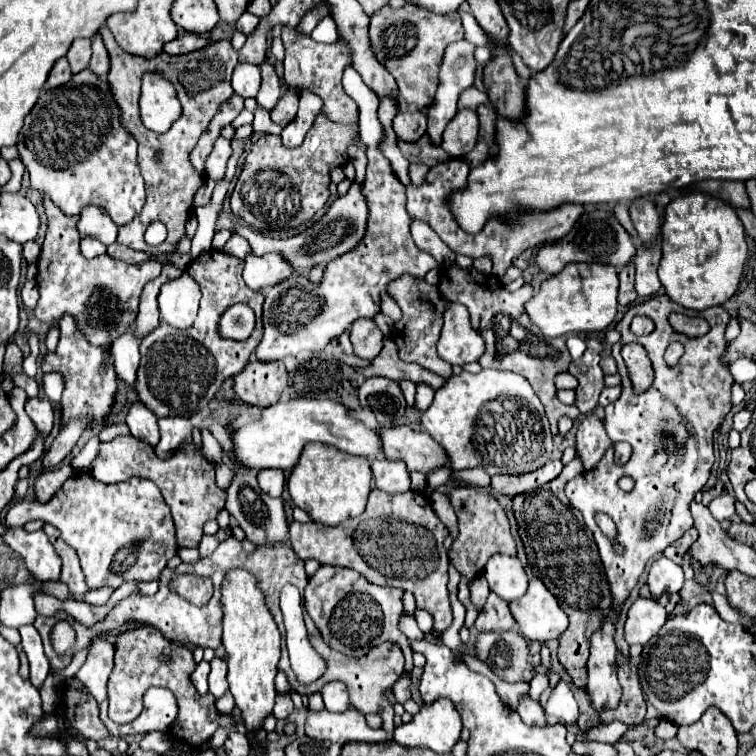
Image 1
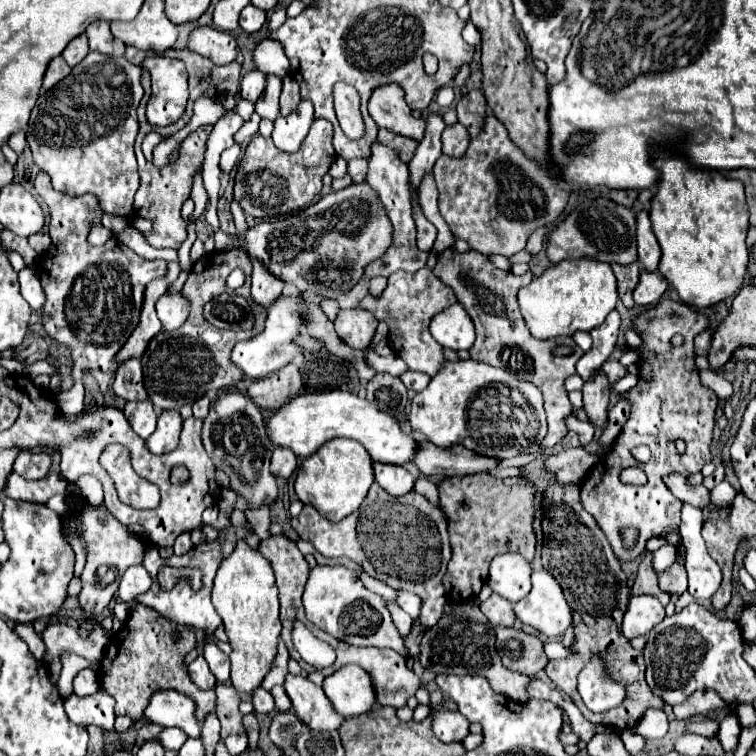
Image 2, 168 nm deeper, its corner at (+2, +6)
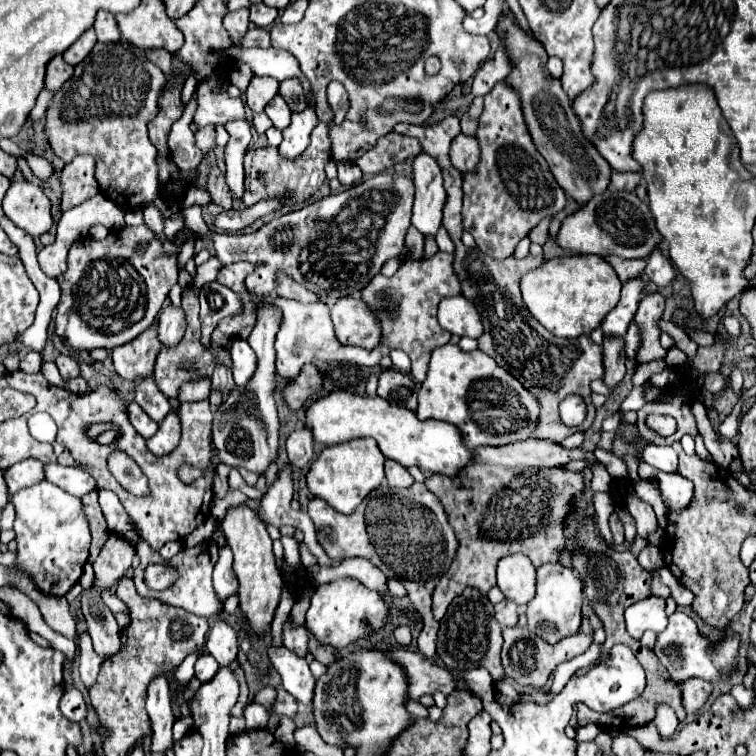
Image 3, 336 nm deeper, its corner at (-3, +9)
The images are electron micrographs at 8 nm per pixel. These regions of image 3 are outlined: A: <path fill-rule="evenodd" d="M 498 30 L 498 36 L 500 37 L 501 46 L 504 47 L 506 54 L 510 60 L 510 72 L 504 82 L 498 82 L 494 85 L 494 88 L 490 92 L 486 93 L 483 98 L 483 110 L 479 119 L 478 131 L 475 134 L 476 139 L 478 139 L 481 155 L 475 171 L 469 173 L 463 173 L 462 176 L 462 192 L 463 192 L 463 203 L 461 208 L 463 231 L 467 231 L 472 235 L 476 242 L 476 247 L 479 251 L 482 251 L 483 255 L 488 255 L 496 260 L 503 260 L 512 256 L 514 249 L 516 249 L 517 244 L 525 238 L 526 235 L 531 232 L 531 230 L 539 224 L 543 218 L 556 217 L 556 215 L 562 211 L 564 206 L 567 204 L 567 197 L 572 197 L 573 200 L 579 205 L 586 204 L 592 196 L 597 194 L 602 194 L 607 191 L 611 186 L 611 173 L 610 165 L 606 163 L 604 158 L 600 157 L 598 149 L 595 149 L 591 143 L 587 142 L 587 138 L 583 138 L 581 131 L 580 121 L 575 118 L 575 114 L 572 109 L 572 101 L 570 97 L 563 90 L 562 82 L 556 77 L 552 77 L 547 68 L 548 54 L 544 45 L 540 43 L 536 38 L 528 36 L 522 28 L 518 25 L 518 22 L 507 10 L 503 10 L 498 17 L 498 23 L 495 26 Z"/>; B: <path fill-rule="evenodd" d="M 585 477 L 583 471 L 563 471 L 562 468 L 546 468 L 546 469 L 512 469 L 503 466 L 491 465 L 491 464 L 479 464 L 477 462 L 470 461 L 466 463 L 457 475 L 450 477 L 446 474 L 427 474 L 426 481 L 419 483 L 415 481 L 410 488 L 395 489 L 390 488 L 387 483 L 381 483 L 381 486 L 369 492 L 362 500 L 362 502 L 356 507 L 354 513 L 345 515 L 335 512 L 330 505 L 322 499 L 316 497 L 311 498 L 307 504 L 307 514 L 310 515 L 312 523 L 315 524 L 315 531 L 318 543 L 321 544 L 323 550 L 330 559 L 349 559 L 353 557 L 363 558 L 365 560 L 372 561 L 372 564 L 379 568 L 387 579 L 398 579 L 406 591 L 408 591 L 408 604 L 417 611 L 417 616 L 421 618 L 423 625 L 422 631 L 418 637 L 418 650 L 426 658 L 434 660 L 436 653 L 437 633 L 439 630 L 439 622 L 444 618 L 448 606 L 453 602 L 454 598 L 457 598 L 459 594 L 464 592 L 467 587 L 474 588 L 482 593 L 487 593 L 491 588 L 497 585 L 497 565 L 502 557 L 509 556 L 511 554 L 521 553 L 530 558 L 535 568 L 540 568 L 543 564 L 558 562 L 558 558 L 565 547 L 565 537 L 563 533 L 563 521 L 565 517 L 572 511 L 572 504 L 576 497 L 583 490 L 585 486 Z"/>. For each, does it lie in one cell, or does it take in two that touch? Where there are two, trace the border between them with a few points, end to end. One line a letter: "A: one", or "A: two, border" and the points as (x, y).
A: two, border (503, 82), (517, 95), (525, 127), (533, 146), (542, 156), (557, 184), (568, 195)
B: two, border (422, 483), (438, 498), (458, 540), (455, 555), (431, 595), (431, 613), (438, 622)

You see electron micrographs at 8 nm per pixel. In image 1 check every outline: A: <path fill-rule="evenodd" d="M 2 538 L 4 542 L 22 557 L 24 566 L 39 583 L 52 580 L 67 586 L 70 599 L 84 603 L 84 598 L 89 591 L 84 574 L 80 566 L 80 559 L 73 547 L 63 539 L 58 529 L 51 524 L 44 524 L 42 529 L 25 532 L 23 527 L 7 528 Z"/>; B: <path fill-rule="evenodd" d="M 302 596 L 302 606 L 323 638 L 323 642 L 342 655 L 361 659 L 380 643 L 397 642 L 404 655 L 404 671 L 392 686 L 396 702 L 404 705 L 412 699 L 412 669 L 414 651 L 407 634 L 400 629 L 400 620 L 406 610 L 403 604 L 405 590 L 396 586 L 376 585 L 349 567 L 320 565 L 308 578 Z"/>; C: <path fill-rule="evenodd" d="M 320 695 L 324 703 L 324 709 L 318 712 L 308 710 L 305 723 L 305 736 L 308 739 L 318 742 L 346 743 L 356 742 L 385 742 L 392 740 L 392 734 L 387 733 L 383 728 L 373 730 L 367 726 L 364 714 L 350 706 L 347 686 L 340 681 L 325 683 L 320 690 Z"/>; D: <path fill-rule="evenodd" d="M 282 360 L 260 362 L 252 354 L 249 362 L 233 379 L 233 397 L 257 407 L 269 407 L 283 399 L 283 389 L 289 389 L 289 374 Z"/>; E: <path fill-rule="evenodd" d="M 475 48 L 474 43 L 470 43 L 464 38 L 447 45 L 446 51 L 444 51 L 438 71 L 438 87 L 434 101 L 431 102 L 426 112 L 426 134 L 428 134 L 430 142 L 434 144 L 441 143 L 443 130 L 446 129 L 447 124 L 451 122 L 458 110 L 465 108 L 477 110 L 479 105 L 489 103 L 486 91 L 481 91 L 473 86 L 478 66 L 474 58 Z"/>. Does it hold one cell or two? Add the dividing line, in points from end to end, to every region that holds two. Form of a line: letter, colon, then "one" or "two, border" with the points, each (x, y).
A: two, border (41, 530), (49, 540), (54, 552), (60, 558), (61, 567), (58, 580)
B: one
C: two, border (324, 707), (326, 710), (332, 711), (341, 711), (350, 707)
D: one
E: two, border (472, 86), (469, 86), (459, 95), (458, 109)

